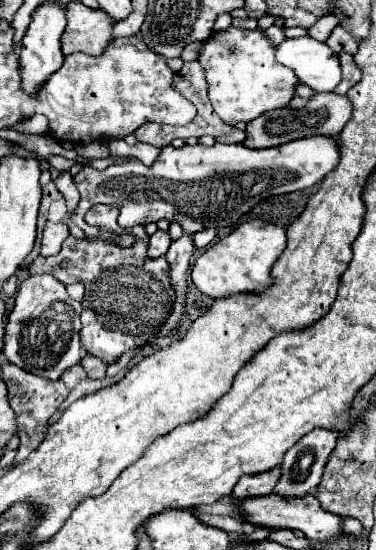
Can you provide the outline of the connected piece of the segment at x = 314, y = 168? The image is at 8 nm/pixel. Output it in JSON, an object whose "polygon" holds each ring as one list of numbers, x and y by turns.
{"polygon":[[309,137,283,143,271,149,249,149,245,145,183,145,181,149,165,147,157,161,147,167,137,159,111,163,107,169,99,171,91,165,73,175,73,181,81,193,77,215,73,223,81,229,87,227,85,213,97,205,117,205,119,225,147,225,159,219,179,223,183,235,195,235,203,229,225,229,235,227,239,219,253,209,259,201,301,191,313,187,339,163,339,147,333,137]]}

